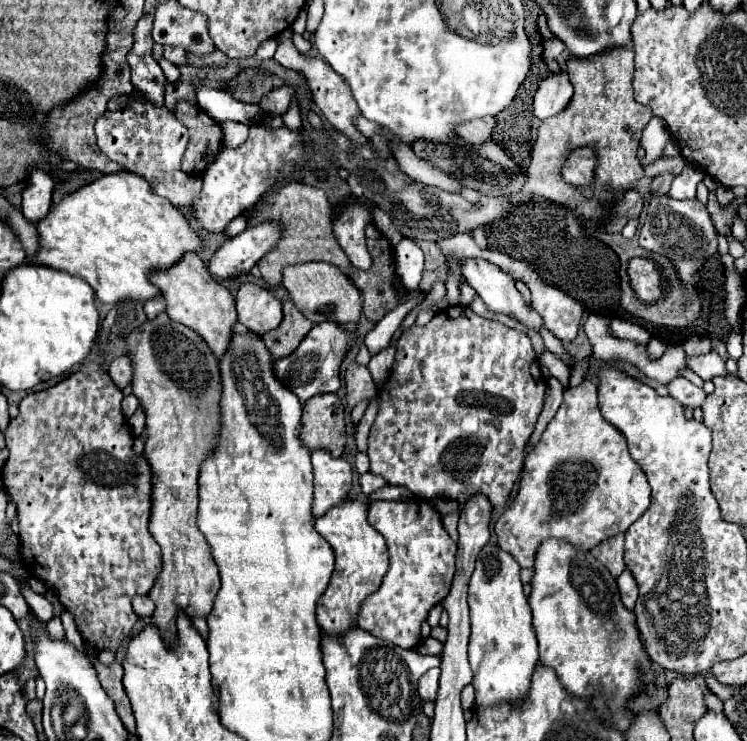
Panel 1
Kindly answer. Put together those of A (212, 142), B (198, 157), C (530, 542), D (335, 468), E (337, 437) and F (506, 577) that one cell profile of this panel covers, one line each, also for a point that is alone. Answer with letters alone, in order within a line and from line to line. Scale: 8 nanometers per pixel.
A B
C
D
E
F

